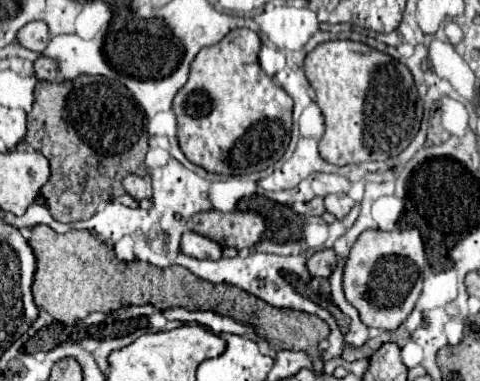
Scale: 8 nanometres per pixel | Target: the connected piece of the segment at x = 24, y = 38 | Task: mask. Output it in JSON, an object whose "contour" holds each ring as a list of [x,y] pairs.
{"contour":[[[31,21],[25,27],[19,29],[17,33],[17,41],[31,51],[43,51],[43,47],[47,47],[49,43],[49,31],[47,25],[43,21]]]}

